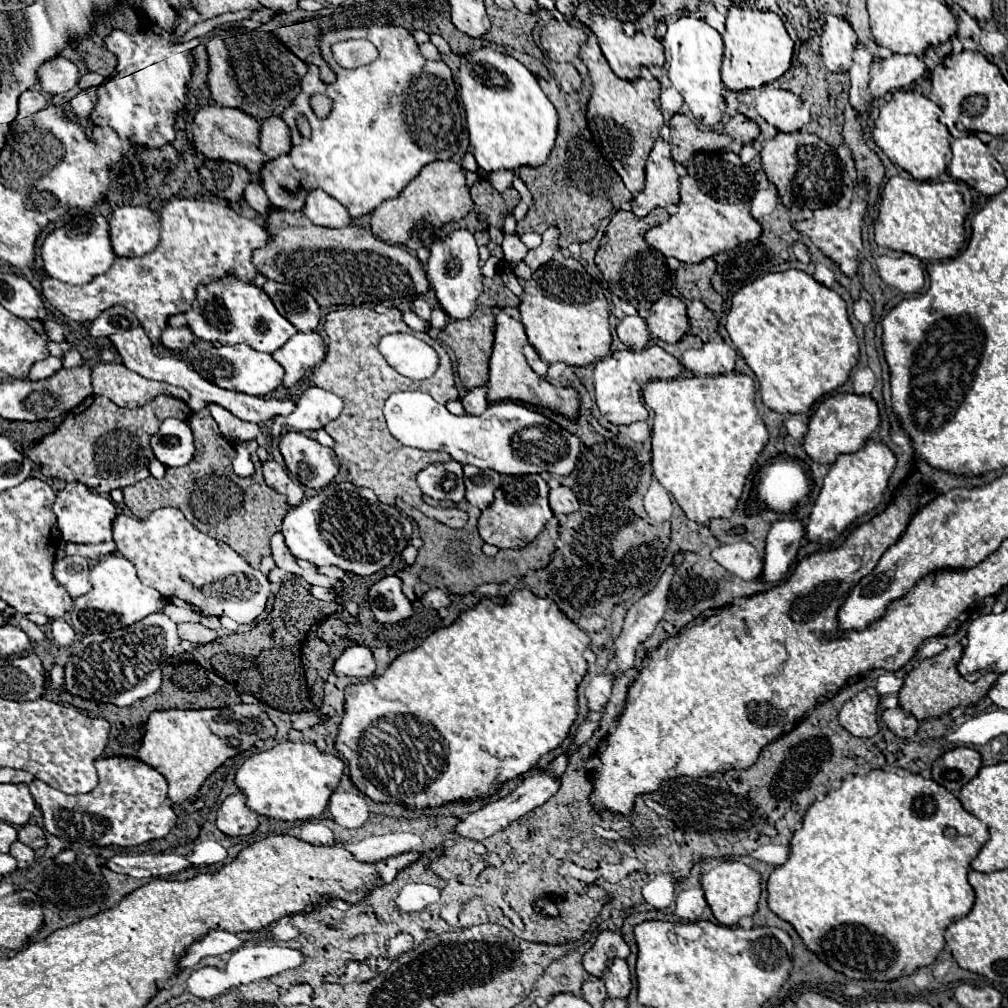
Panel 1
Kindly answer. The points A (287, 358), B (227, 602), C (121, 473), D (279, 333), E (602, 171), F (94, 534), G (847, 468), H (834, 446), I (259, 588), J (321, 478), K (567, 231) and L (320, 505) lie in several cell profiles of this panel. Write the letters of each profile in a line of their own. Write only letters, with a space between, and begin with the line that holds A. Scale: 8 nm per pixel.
A
B I
C
D
E K
F
G
H
J
L

